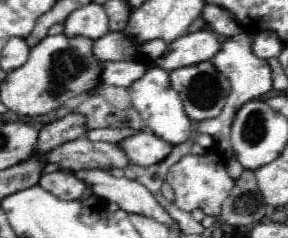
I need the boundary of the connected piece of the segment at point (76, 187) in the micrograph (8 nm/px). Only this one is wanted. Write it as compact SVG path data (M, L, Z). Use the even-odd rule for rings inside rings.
M64 170L44 174L40 178L40 186L52 192L56 198L64 198L64 200L78 200L84 196L88 188L74 172L64 172Z

